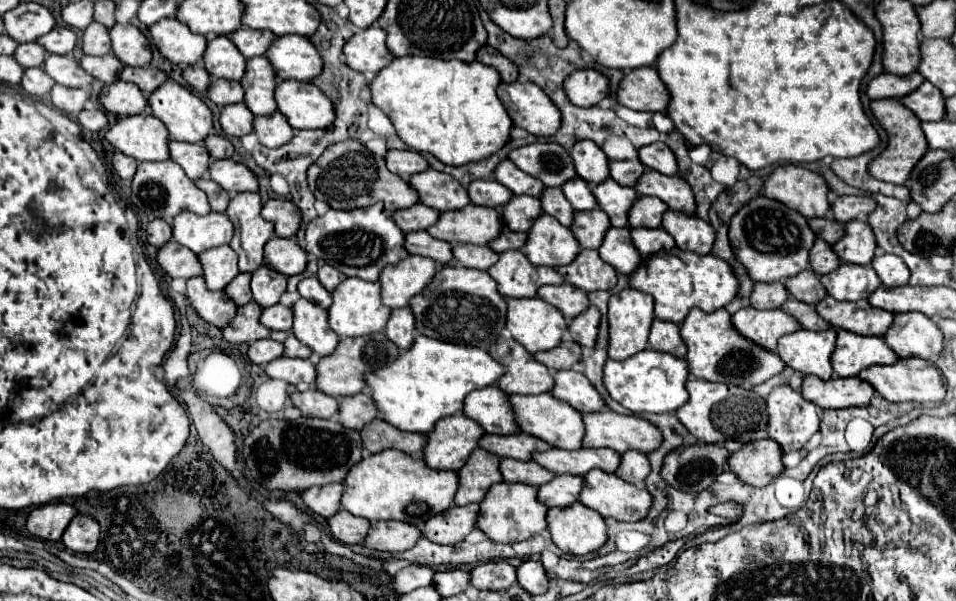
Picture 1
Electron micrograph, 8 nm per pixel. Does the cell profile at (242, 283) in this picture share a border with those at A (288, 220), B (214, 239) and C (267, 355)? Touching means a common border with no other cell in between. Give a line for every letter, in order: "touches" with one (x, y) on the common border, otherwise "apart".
A: apart
B: apart
C: apart

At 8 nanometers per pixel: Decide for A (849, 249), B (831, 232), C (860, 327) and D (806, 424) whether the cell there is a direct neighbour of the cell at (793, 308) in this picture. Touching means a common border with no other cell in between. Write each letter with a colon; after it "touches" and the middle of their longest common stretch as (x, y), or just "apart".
A: apart
B: apart
C: touches (823, 316)
D: apart

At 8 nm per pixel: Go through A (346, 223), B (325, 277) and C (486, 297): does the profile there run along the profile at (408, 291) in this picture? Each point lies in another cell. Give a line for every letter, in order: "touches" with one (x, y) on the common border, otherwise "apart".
A: touches (392, 264)
B: apart
C: touches (425, 288)

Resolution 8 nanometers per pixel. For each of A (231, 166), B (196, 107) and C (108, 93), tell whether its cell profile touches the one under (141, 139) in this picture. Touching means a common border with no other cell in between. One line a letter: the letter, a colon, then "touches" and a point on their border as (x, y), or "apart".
A: apart
B: touches (161, 120)
C: touches (134, 114)

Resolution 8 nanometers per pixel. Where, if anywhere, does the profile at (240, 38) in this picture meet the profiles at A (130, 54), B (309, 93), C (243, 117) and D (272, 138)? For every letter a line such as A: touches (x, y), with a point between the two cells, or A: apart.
A: apart
B: apart
C: apart
D: apart

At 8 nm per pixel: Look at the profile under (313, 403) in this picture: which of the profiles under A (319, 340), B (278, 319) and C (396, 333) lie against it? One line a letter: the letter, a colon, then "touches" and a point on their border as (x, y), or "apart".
A: apart
B: apart
C: apart

